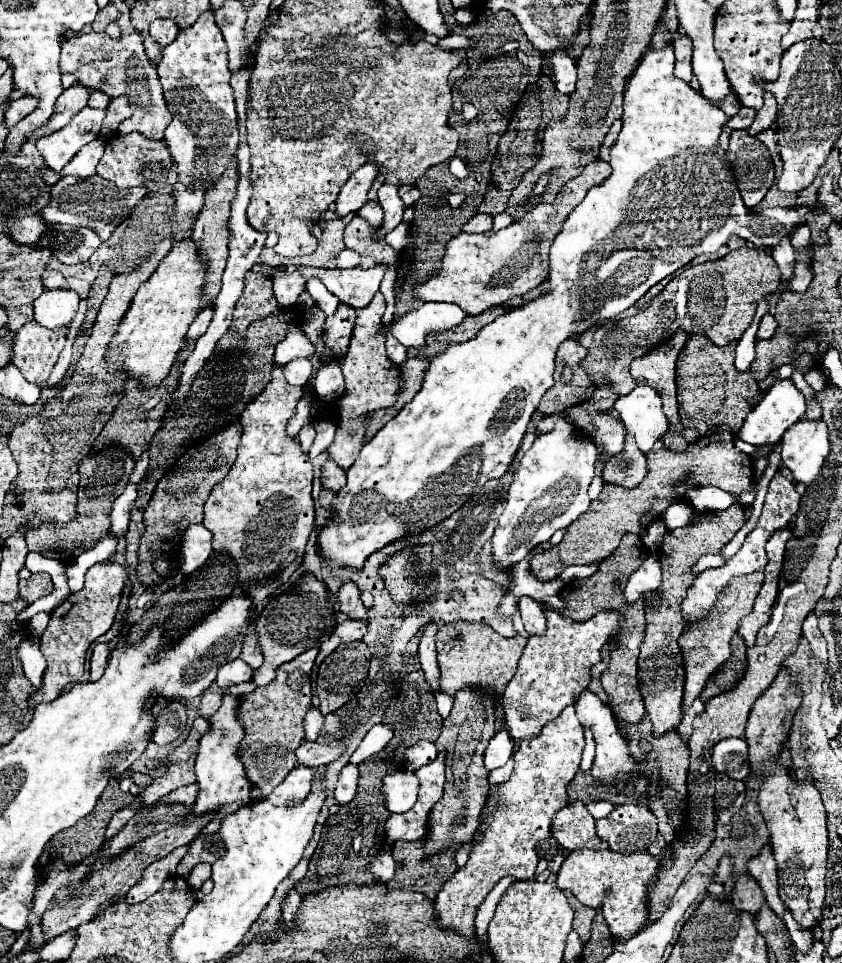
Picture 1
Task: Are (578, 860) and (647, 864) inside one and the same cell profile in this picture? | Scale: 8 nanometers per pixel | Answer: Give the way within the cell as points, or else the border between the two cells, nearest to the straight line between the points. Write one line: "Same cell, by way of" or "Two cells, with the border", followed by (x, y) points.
Same cell, by way of (612, 868)

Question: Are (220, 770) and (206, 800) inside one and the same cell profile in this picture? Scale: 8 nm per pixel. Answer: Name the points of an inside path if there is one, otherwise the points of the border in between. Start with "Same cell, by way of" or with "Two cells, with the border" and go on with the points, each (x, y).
Same cell, by way of (213, 787)

